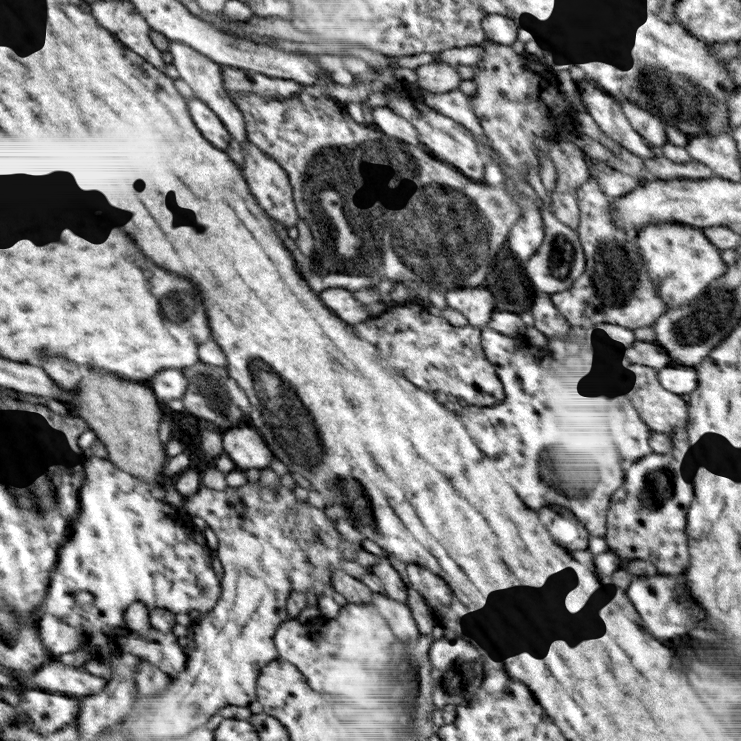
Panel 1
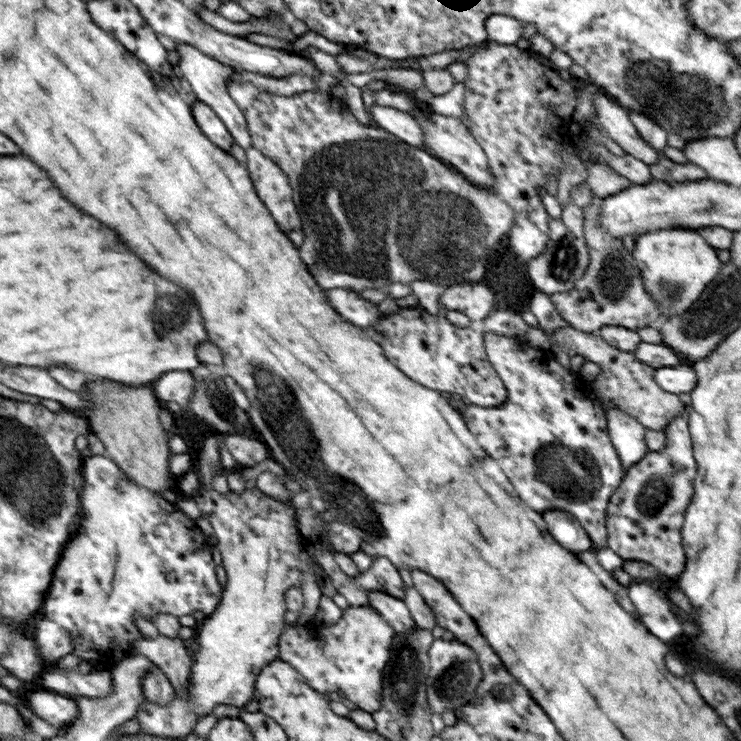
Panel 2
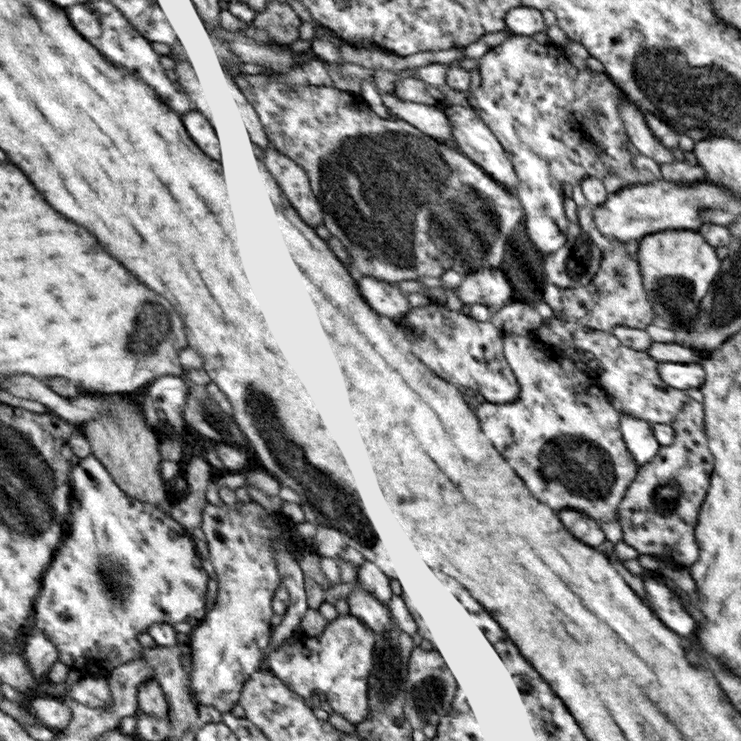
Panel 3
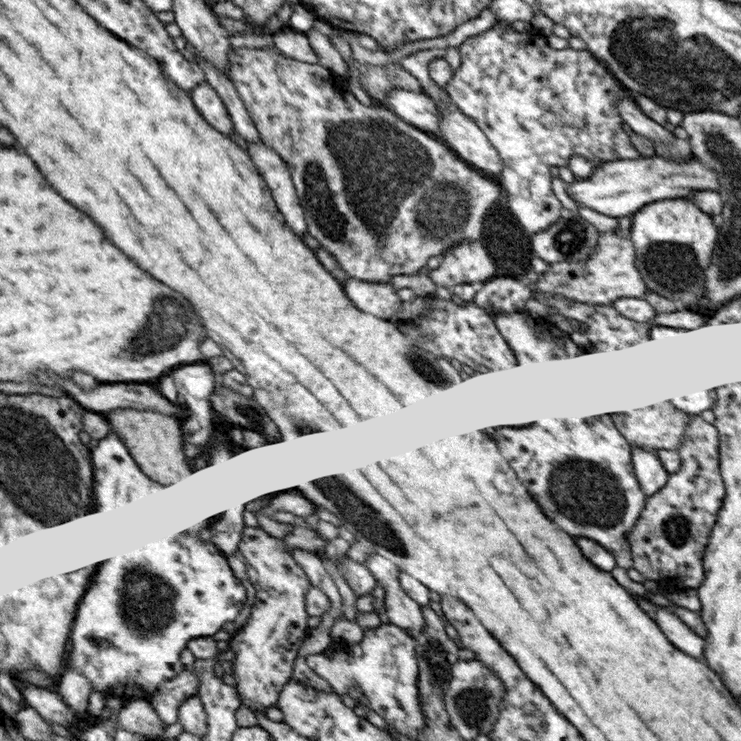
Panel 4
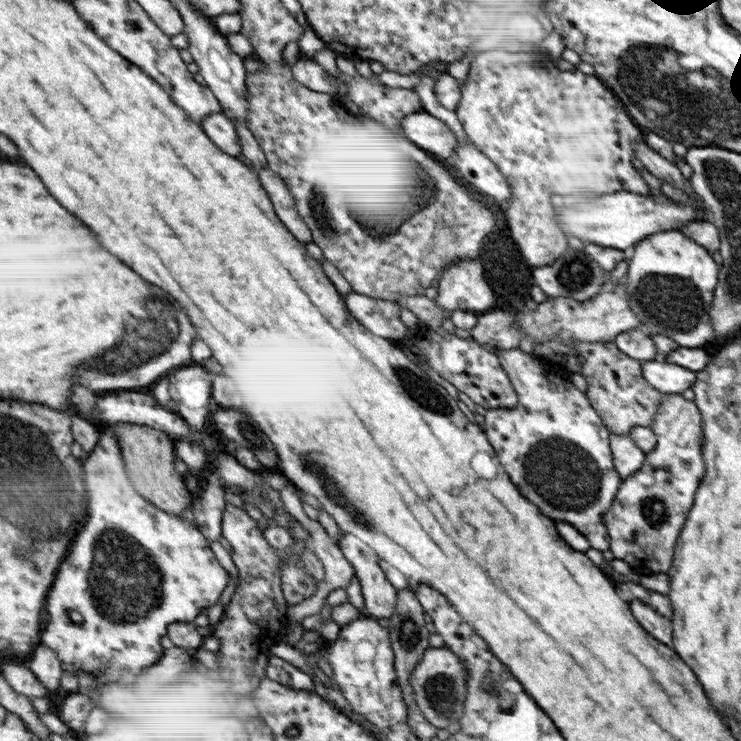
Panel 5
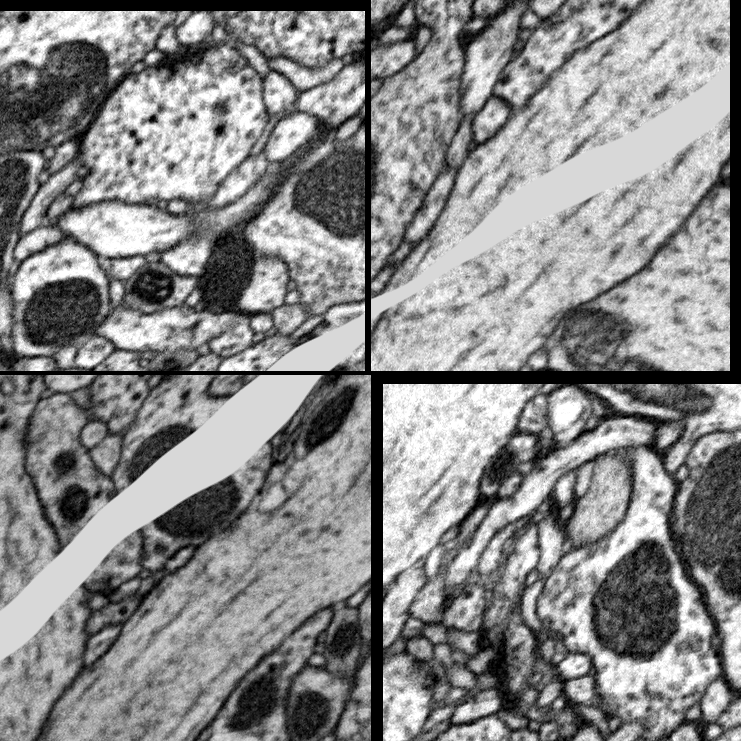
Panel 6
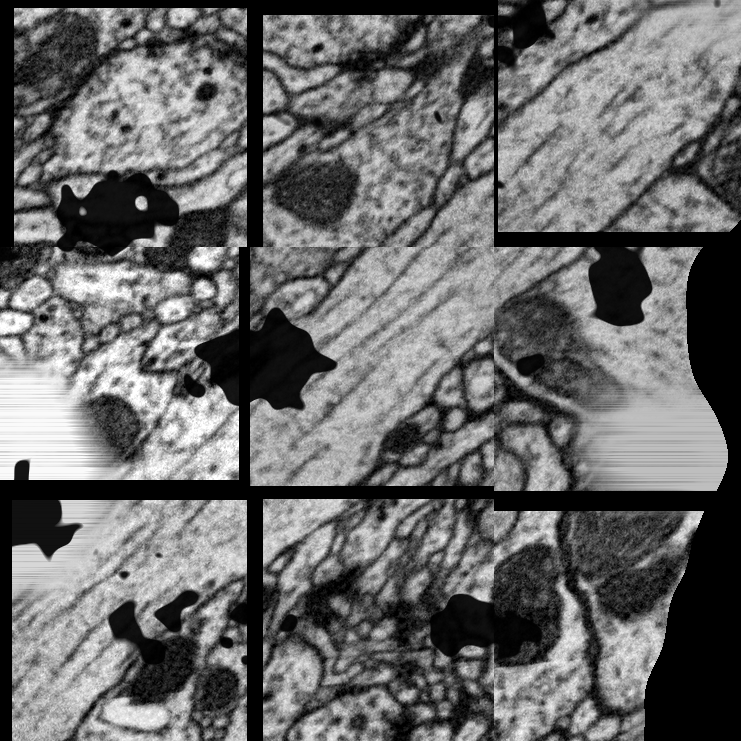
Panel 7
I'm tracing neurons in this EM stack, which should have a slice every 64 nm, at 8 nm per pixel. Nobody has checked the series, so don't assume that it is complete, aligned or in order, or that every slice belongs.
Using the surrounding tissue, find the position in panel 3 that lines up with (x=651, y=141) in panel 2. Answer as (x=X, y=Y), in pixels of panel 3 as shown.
(x=661, y=137)

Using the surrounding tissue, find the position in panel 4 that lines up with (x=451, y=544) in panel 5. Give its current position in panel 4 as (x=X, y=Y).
(x=474, y=560)

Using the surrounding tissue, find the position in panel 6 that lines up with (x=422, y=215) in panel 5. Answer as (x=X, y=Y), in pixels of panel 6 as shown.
(x=308, y=220)

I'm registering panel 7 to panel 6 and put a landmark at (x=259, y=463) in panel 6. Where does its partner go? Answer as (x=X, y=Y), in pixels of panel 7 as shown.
(x=161, y=394)

